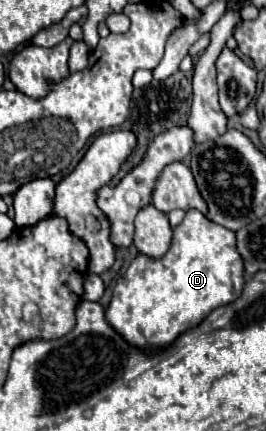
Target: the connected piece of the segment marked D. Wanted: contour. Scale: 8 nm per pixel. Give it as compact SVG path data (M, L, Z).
M188 209L182 223L174 227L174 239L166 255L152 259L138 253L118 279L106 319L128 343L152 351L152 347L172 343L188 327L196 327L216 307L232 303L242 287L244 263L236 249L236 233L212 223L200 211Z

